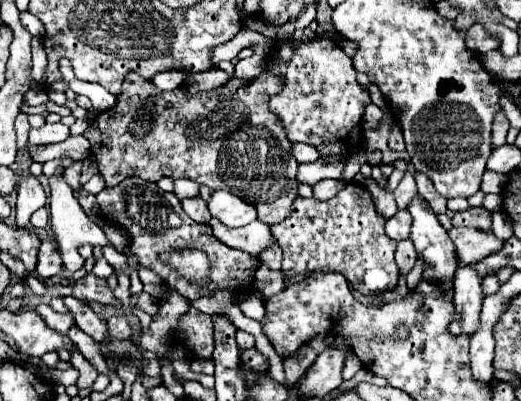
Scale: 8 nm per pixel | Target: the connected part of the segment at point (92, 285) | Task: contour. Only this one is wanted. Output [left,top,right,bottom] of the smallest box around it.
[73,273,117,305]

